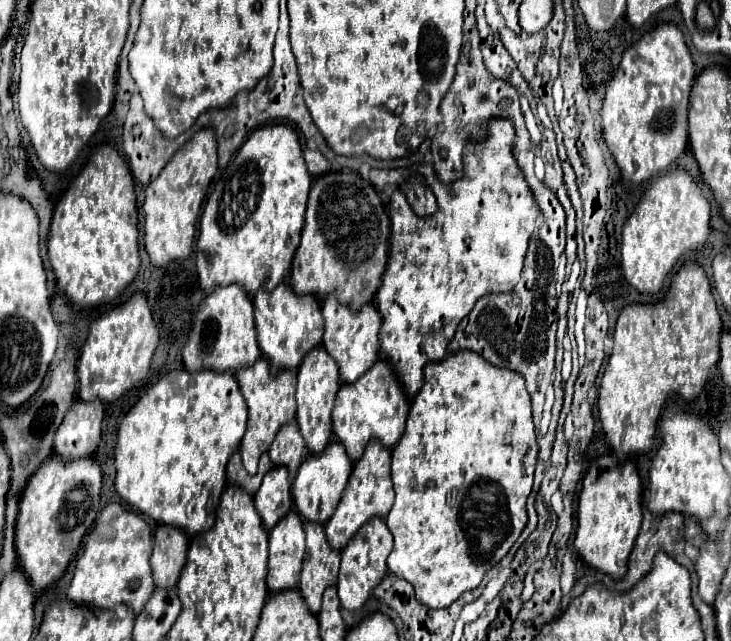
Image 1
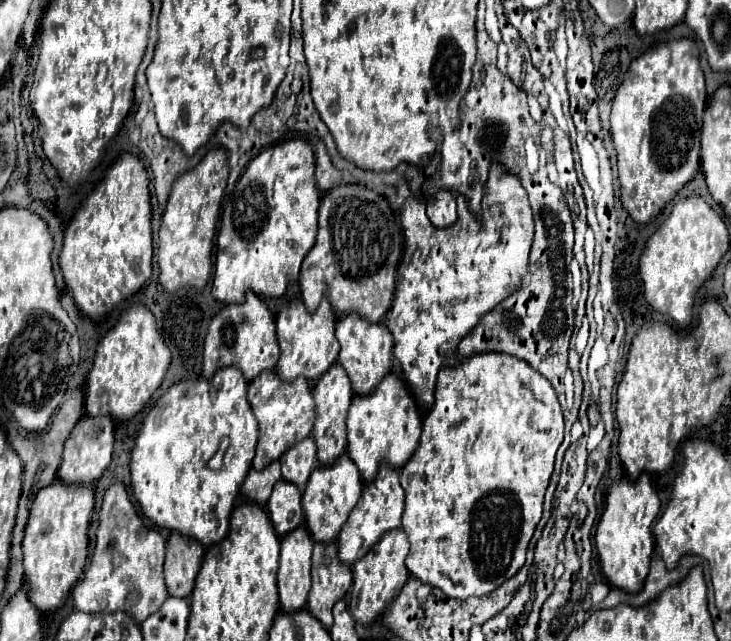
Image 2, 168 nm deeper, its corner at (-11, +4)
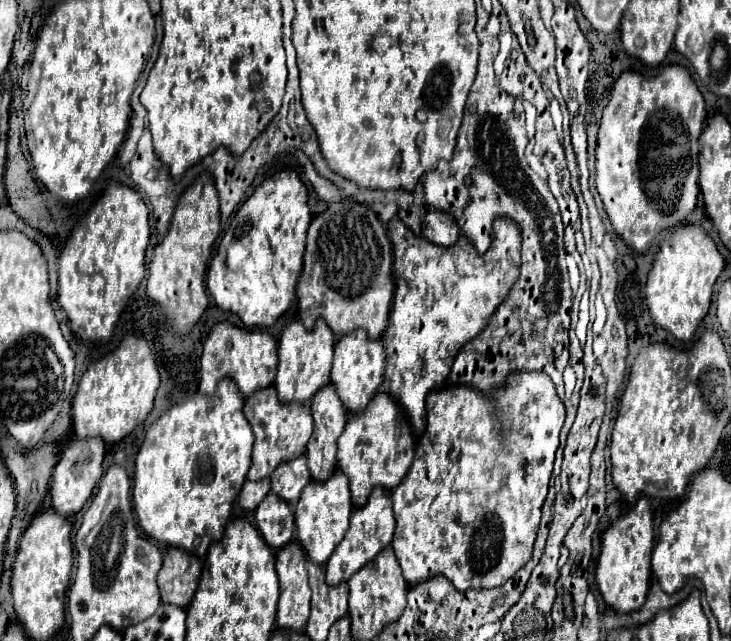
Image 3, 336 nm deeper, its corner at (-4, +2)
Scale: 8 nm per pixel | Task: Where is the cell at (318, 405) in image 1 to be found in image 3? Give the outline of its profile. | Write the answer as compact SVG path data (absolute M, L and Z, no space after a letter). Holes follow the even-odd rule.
M332 385L320 389L310 407L314 417L314 433L308 441L306 461L312 479L326 481L336 471L336 441L348 421L348 409L340 403Z

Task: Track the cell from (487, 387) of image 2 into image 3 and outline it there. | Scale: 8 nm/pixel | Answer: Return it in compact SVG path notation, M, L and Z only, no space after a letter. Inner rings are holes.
M516 373L510 375L510 383L500 389L500 393L494 395L482 395L474 387L460 387L460 385L448 385L440 391L432 391L426 399L426 413L428 413L428 423L426 431L418 441L416 447L416 457L414 463L404 477L404 481L392 491L392 507L394 507L394 517L396 517L396 531L390 547L396 553L396 559L402 567L404 579L410 585L418 585L428 581L430 577L444 575L448 581L458 591L466 589L490 589L490 587L500 587L500 583L506 583L530 557L532 557L532 547L536 541L538 533L538 523L540 523L540 511L548 493L548 481L552 475L552 465L554 465L554 453L558 449L558 433L564 423L564 405L558 401L554 383L548 375L544 373Z

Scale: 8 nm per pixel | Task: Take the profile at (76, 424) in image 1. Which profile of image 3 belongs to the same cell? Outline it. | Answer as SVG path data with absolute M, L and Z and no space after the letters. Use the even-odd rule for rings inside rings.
M74 439L74 441L70 441L66 451L62 453L62 459L54 467L54 475L52 475L52 483L50 483L50 497L52 497L50 503L56 513L72 517L92 497L94 487L102 477L104 453L106 453L106 445L100 443L100 439Z

